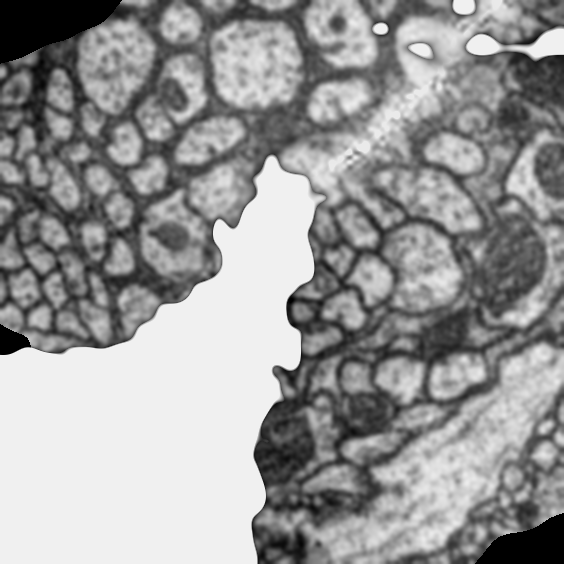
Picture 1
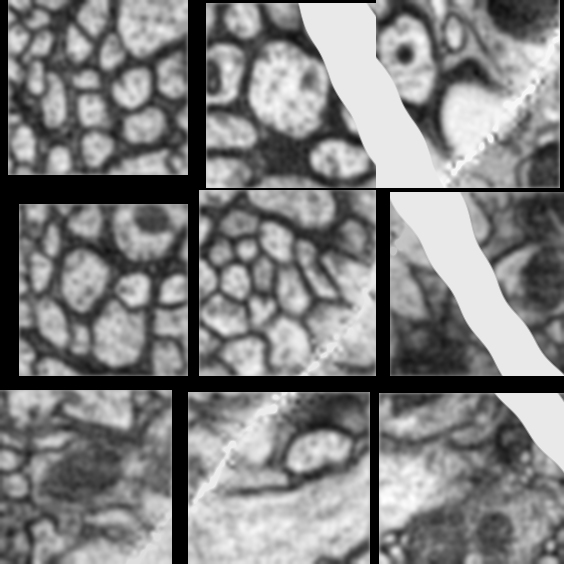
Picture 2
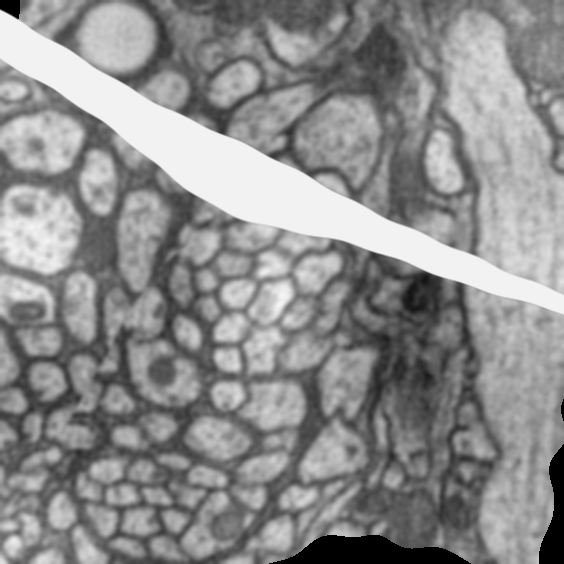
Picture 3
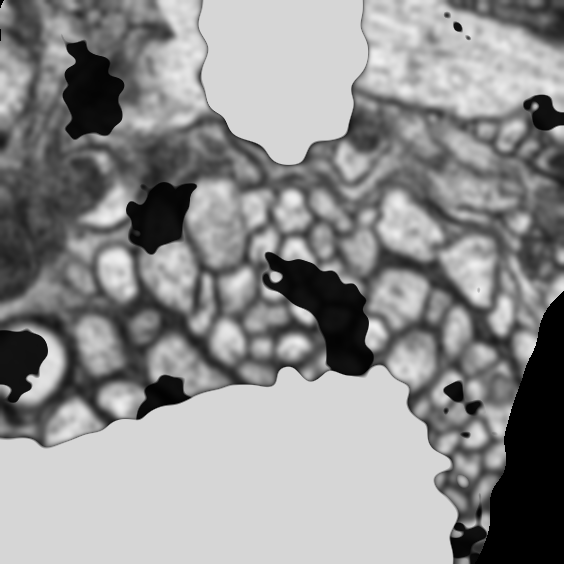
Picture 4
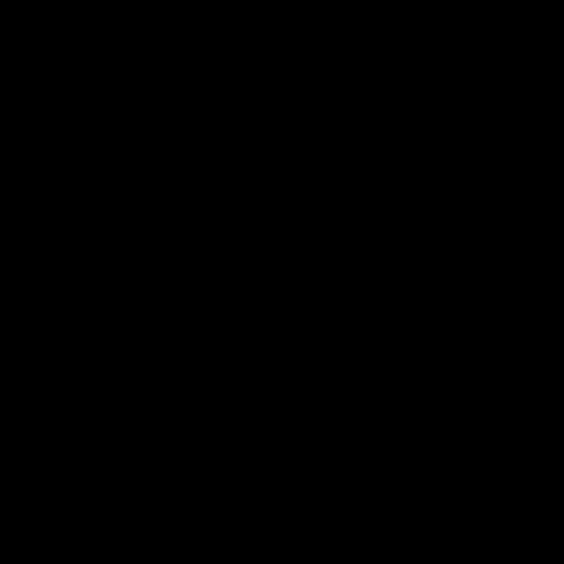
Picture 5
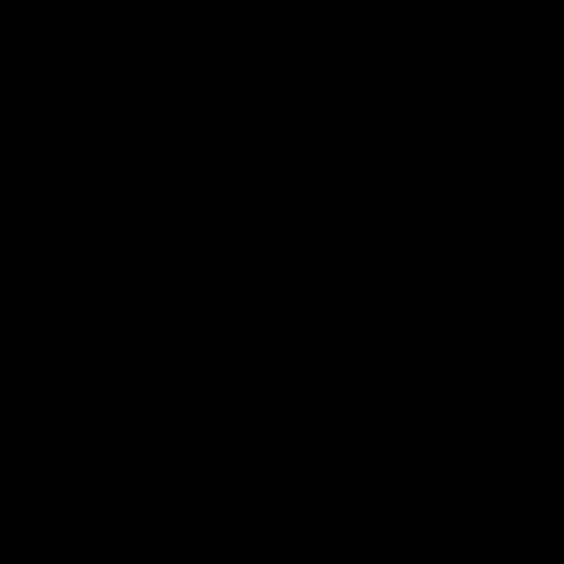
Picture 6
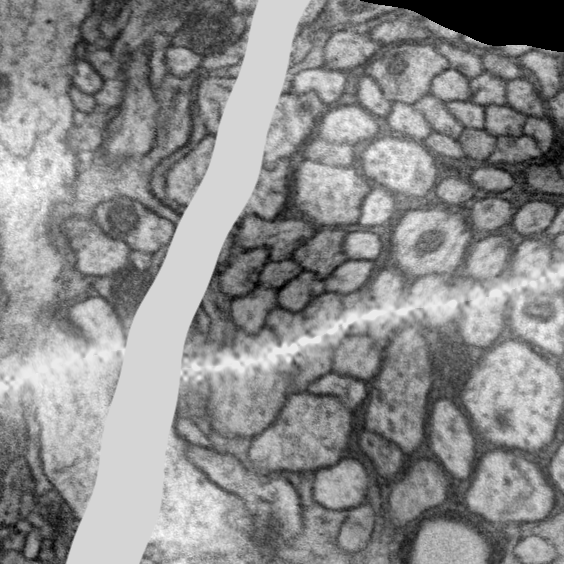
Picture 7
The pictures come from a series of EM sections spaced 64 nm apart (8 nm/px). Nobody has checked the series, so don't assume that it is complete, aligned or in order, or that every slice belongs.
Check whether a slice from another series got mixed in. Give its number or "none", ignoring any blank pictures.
none

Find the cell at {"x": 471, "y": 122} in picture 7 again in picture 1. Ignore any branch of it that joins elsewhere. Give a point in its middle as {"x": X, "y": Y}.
{"x": 53, "y": 285}

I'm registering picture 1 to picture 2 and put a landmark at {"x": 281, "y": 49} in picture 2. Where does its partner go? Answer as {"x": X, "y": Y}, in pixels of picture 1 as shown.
{"x": 234, "y": 31}

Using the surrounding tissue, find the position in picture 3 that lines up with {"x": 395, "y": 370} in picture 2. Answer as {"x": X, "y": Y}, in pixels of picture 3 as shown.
{"x": 383, "y": 103}

